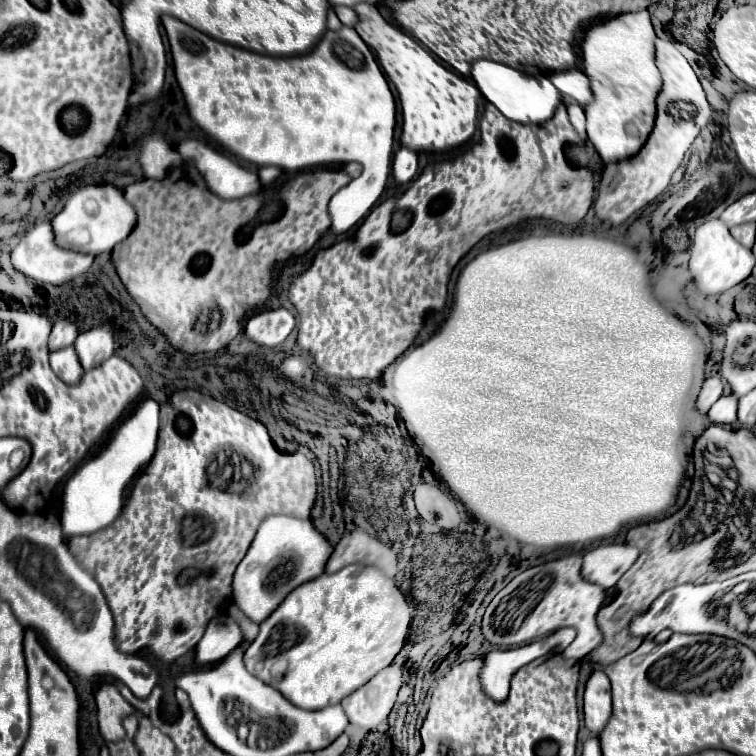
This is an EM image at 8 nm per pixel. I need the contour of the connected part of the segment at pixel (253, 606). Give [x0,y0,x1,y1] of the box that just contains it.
[231,516,333,622]

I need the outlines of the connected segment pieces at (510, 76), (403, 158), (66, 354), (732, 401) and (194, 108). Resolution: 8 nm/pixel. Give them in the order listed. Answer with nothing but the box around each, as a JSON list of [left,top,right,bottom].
[[471,60,565,124],[393,148,417,182],[51,346,83,384],[707,396,737,424],[163,8,395,234]]

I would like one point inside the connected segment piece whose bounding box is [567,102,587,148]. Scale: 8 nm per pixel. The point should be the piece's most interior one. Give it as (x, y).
(576, 115)

